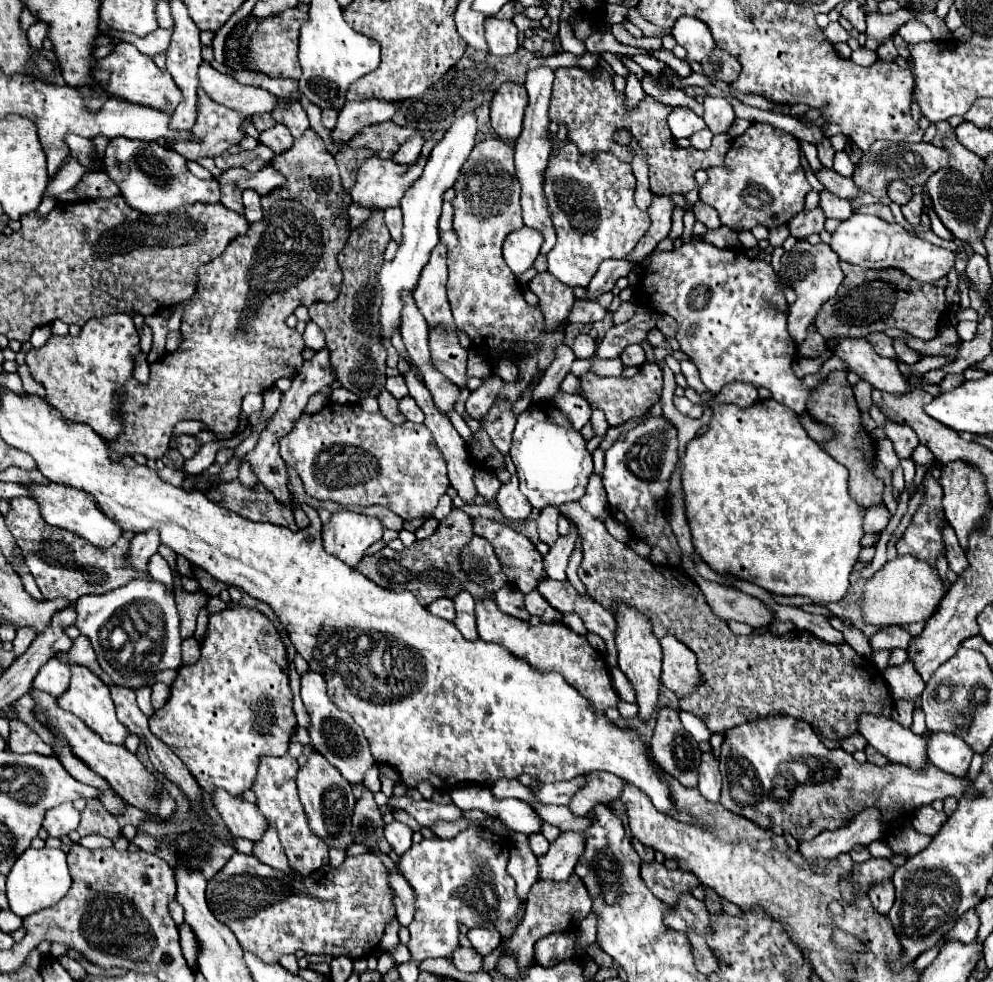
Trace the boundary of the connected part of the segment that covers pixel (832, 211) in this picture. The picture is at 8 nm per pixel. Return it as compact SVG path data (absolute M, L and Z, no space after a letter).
M827 189L821 191L821 199L819 199L819 207L823 209L825 217L835 217L839 221L845 221L853 215L851 203L847 199L839 199L837 195L829 193Z

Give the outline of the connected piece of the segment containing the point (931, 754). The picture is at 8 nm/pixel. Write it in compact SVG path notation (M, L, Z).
M935 731L929 735L927 741L927 757L941 771L957 777L965 777L973 757L973 749L953 733Z

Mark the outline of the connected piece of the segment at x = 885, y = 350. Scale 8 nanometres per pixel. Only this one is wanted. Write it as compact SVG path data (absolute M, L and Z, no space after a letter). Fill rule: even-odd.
M869 333L867 339L871 341L875 353L879 353L881 357L891 357L891 359L895 359L895 351L893 351L891 337L887 337L885 333Z

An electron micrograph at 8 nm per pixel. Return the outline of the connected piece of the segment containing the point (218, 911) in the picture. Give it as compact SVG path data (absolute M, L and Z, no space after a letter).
M235 853L229 863L207 883L207 905L211 913L223 921L239 939L243 951L257 955L265 963L279 963L279 957L303 949L307 955L347 955L351 959L369 957L385 933L385 927L395 919L391 903L389 871L373 853L345 857L341 867L325 865L309 877L289 877L255 857Z

